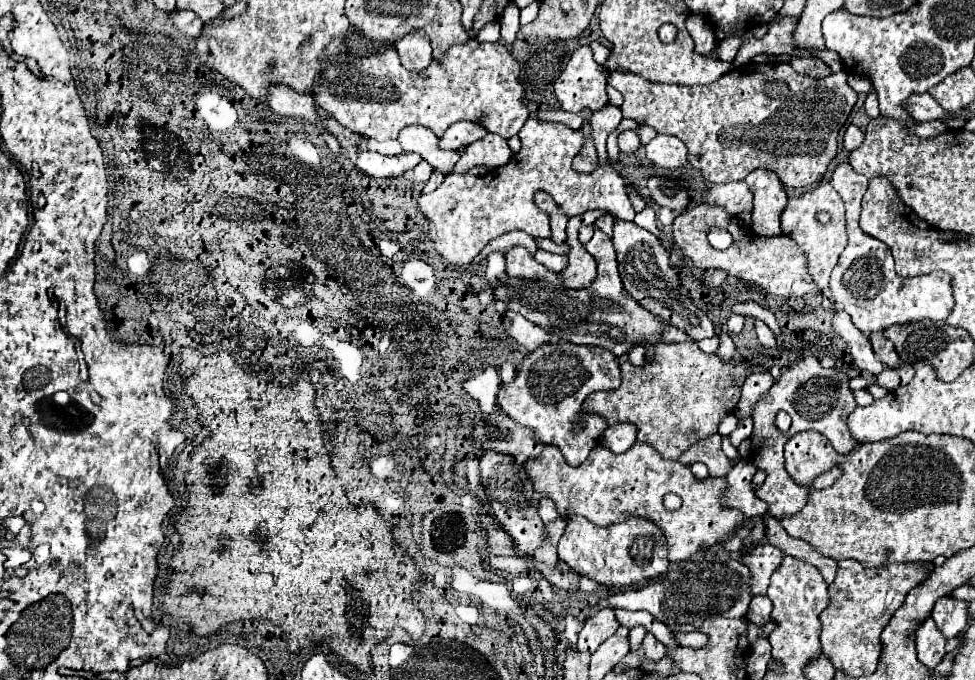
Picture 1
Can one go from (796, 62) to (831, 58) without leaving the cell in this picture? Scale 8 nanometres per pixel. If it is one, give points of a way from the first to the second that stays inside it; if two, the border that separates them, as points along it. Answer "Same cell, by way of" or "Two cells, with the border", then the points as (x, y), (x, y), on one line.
Two cells, with the border (808, 53), (810, 56), (818, 57), (819, 59), (821, 59), (823, 63), (826, 63), (826, 66), (829, 66), (831, 68), (832, 72)

